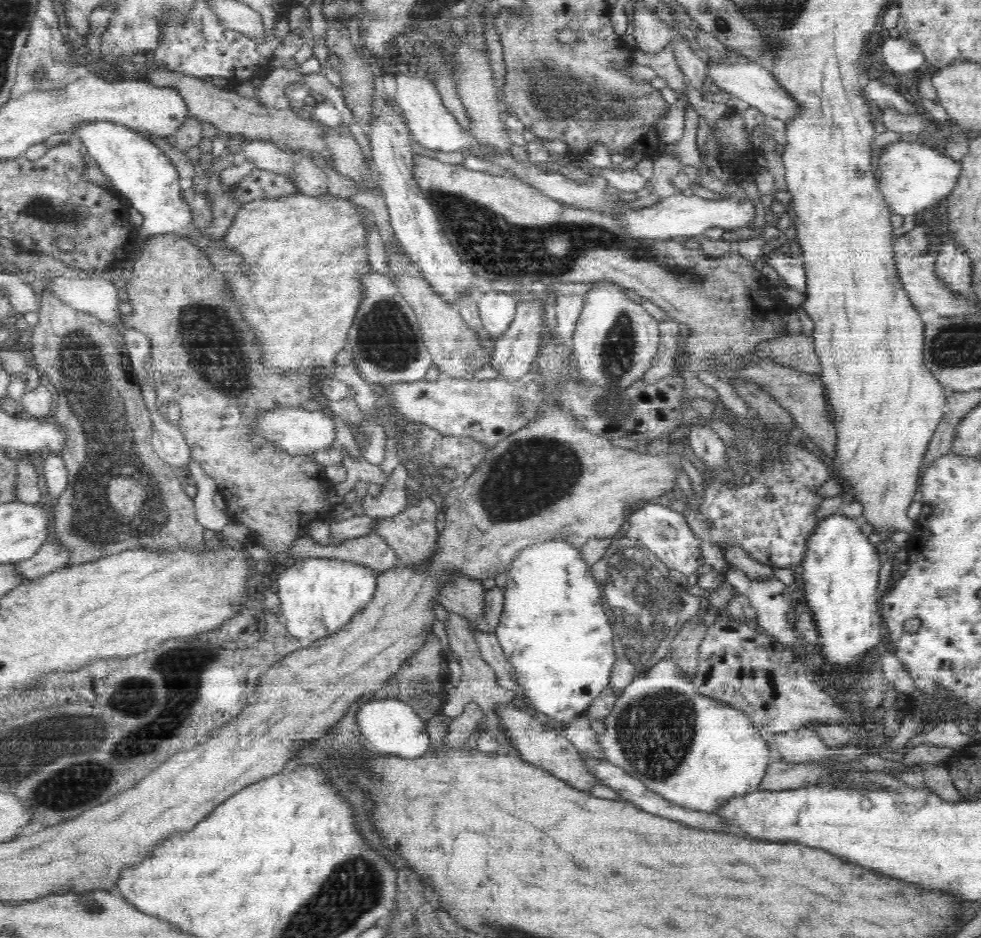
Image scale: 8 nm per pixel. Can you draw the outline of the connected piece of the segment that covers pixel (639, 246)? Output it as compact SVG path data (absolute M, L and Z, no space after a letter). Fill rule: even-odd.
M415 151L410 156L410 172L415 186L434 210L450 244L470 269L484 281L540 281L544 285L554 286L560 283L594 283L603 279L618 282L642 300L648 300L660 307L670 320L688 328L689 334L688 338L684 338L679 370L686 380L690 380L690 392L694 392L694 376L698 376L700 372L712 372L718 380L724 382L740 380L757 384L764 392L768 392L772 400L778 402L778 407L794 419L795 425L808 434L808 438L821 448L827 458L833 458L834 425L830 421L830 414L826 413L827 401L824 399L824 385L820 375L804 372L793 365L784 365L769 356L770 354L763 355L765 344L790 336L784 314L790 309L784 306L782 298L774 298L774 294L770 294L774 286L762 272L756 270L752 260L748 260L734 248L723 256L713 257L705 255L701 250L686 248L678 239L634 237L634 233L630 233L630 229L617 218L571 208L551 200L514 177L466 169Z

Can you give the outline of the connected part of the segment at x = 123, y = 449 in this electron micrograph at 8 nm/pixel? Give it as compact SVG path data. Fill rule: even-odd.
M46 287L45 290L35 300L35 307L38 308L39 321L33 326L33 334L30 339L32 348L30 351L32 362L36 368L46 374L49 381L56 387L58 391L58 401L56 406L56 422L60 432L63 434L63 448L60 453L68 471L68 485L65 491L59 496L58 504L52 510L54 514L54 526L52 530L56 533L56 544L59 550L66 551L66 561L63 562L62 568L73 567L82 563L94 562L95 560L118 554L130 548L140 548L140 546L148 548L162 548L162 546L175 545L204 545L203 530L205 529L196 518L194 512L193 499L188 497L183 491L177 480L177 476L172 471L172 466L168 465L158 457L158 452L154 451L154 444L151 443L151 436L154 436L154 422L150 415L150 408L146 407L146 400L143 399L143 390L140 386L135 372L131 367L129 361L129 354L126 348L124 336L122 336L121 329L117 326L120 323L122 314L120 313L120 306L128 301L127 290L125 288L116 290L116 318L114 320L102 320L91 312L84 312L70 306L64 302L51 287Z

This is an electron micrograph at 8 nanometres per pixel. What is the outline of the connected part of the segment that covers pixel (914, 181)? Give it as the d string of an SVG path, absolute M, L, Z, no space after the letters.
M895 140L895 142L888 142L874 154L878 154L879 160L879 191L888 208L902 217L918 216L933 205L943 204L961 180L962 161L954 160L943 153L941 143Z

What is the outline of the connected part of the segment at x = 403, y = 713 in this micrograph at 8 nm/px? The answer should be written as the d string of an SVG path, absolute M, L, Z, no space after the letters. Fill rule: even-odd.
M379 699L368 702L366 706L362 706L362 710L358 712L357 725L359 726L363 742L370 744L371 750L378 750L382 754L392 754L398 758L420 758L431 748L430 736L426 731L425 723L415 714L415 711L404 702L395 699Z

